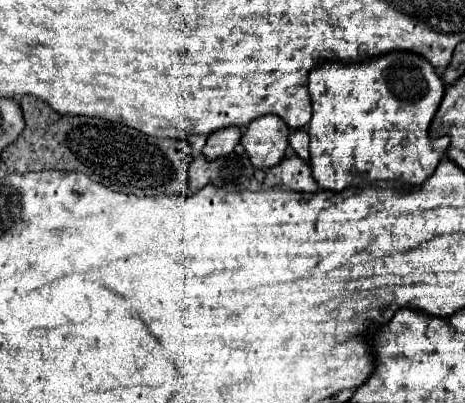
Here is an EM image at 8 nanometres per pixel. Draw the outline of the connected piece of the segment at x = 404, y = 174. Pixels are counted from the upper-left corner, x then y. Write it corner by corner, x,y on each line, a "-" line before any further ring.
405,51
387,53
363,63
321,63
309,75
309,93
313,101
311,135
311,171
323,191
339,193
347,187
371,185
373,181
401,181
421,185
433,175
449,147
447,137
429,137
429,123
443,99
445,85
435,69
423,59

